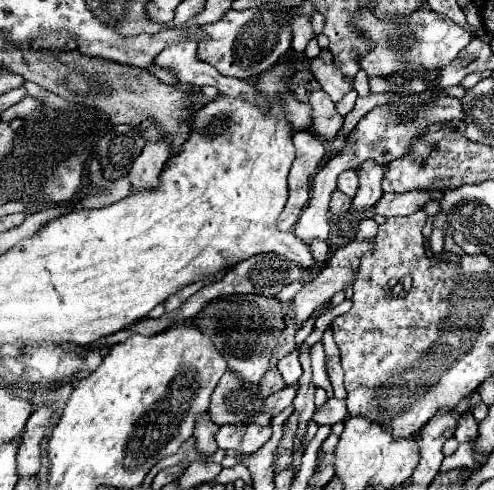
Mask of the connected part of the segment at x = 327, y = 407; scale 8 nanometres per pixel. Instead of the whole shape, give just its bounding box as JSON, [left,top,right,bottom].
[313,399,347,425]

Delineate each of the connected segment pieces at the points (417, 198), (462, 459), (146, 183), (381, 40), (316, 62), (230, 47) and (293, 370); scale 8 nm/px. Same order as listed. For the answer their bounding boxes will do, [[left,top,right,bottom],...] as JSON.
[[371,189,441,217],[439,440,475,473],[129,141,171,189],[355,11,471,77],[309,49,353,103],[197,3,297,79],[279,349,301,385]]

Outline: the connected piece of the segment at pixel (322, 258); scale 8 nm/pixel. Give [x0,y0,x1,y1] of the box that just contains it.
[311,241,329,265]

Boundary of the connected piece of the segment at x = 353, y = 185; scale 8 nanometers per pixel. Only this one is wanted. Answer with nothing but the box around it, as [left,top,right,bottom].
[337,171,359,197]

